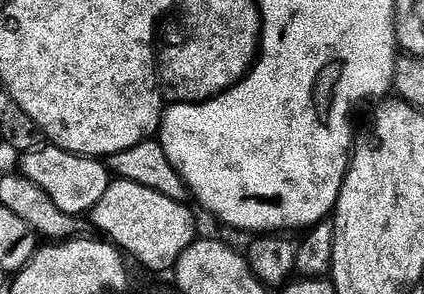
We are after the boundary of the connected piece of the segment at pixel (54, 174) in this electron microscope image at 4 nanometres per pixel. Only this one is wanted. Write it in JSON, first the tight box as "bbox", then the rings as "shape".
{"bbox":[20,144,111,216],"shape":[[[52,144],[22,153],[20,158],[20,173],[24,174],[27,180],[39,184],[39,188],[43,188],[47,196],[51,196],[59,212],[74,216],[88,215],[95,208],[95,204],[99,204],[111,181],[109,167],[102,159],[73,154],[70,150],[63,150]]]}

